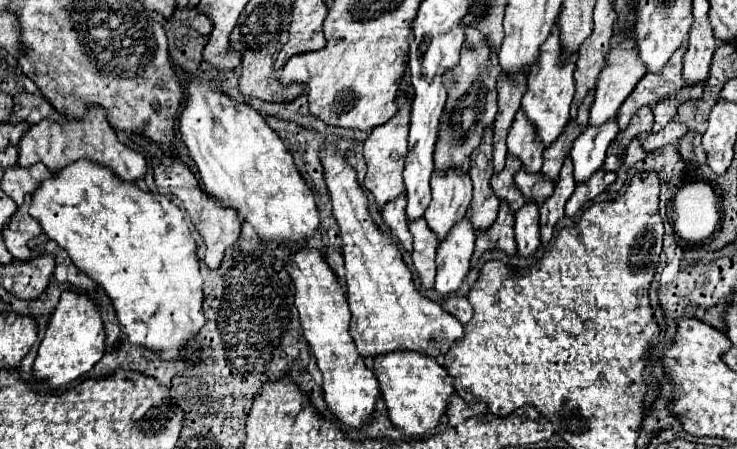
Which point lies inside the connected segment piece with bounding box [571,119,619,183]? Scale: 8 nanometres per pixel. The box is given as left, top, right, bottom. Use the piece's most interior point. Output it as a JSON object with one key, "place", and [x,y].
{"place":[588,153]}

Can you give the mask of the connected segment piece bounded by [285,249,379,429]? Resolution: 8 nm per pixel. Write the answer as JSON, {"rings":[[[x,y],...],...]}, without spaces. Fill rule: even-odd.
{"rings":[[[299,249],[289,257],[285,269],[295,285],[295,307],[301,317],[305,339],[313,349],[317,365],[323,373],[323,391],[327,407],[349,429],[367,425],[375,409],[379,383],[375,373],[365,365],[365,361],[357,353],[353,339],[349,337],[351,311],[347,305],[345,289],[341,287],[337,275],[317,249]]]}

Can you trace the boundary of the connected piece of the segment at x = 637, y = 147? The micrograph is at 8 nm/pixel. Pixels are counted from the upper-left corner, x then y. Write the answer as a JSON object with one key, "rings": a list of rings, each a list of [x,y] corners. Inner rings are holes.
{"rings":[[[633,139],[633,141],[631,141],[631,145],[629,145],[629,149],[627,149],[625,167],[629,169],[629,167],[633,167],[637,161],[641,161],[641,159],[645,159],[645,151],[641,149],[641,143],[639,143],[637,139]]]}

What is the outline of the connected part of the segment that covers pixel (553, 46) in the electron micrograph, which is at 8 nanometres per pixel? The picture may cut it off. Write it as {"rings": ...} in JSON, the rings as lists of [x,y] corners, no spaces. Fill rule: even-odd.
{"rings":[[[555,23],[551,35],[539,49],[539,59],[533,63],[533,69],[529,69],[527,73],[527,93],[523,95],[523,103],[521,103],[529,121],[535,125],[537,137],[543,141],[543,145],[551,145],[561,135],[561,131],[569,121],[569,109],[575,95],[575,81],[573,81],[575,63],[577,63],[577,55],[569,57],[569,61],[561,59],[559,25]]]}

